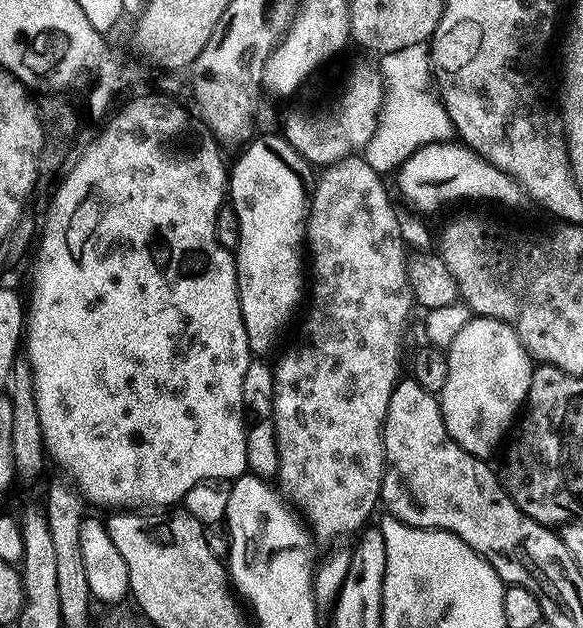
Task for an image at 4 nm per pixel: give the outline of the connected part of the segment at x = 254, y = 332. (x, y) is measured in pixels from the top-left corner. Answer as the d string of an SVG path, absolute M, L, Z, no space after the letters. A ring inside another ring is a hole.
M258 134L244 144L246 147L242 149L241 156L231 163L227 188L228 202L233 202L233 211L237 214L235 262L239 305L243 313L243 325L247 329L249 349L254 356L265 355L272 349L277 334L288 325L297 306L300 303L302 306L303 288L307 283L307 275L303 270L303 248L306 246L305 222L309 219L311 198L311 164L291 146L288 139L277 135Z

